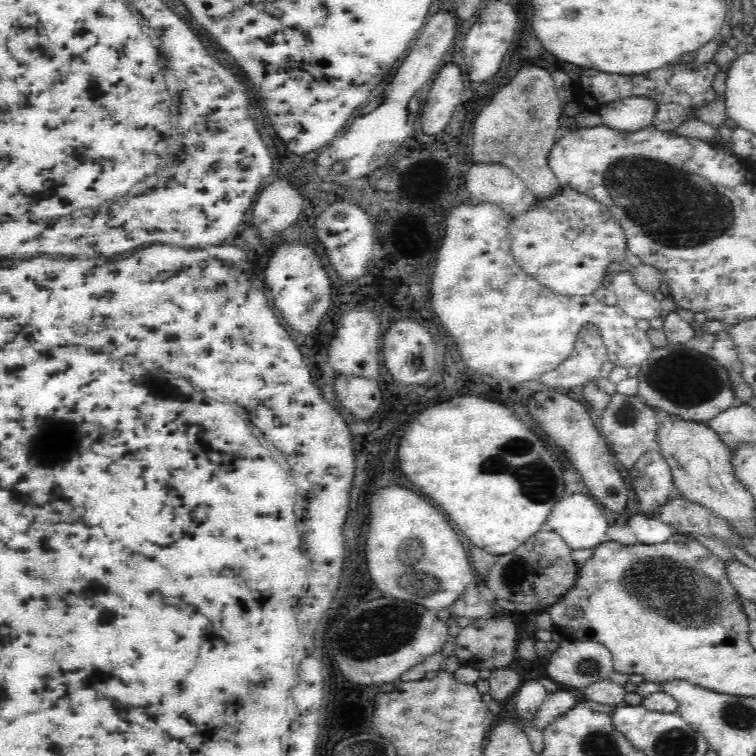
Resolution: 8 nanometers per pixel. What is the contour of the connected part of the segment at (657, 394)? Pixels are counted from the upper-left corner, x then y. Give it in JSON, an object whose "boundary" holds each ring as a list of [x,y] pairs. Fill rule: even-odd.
{"boundary":[[[681,343],[654,347],[639,367],[637,389],[651,408],[678,412],[690,420],[702,422],[734,406],[735,389],[730,370],[710,354],[700,354]]]}

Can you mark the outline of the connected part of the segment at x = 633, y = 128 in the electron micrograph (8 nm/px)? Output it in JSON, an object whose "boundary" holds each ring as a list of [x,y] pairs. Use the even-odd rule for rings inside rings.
{"boundary":[[[622,99],[596,109],[602,124],[622,133],[635,133],[649,127],[654,103],[648,99]]]}

